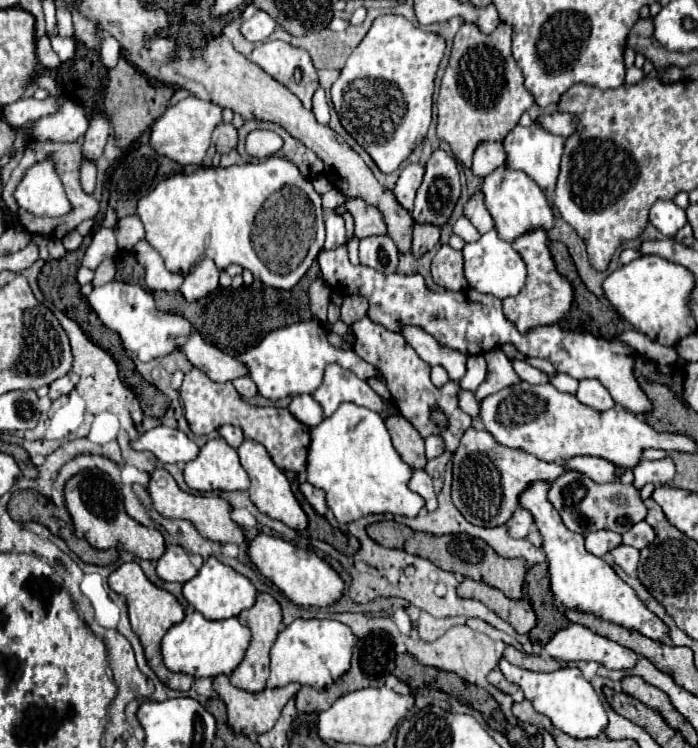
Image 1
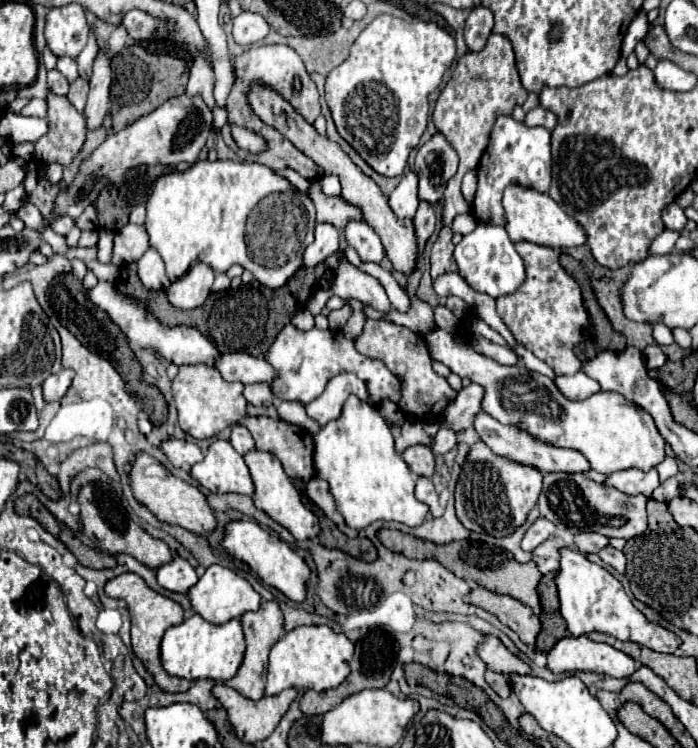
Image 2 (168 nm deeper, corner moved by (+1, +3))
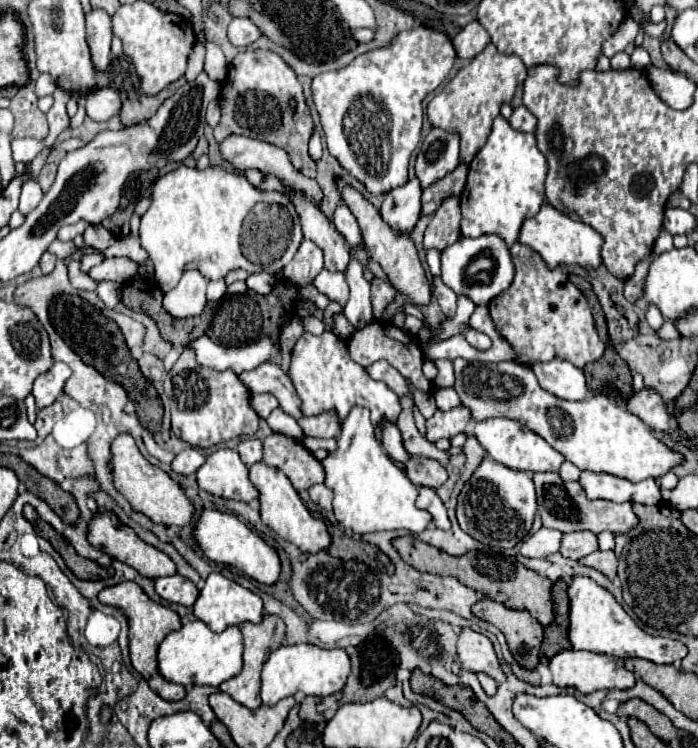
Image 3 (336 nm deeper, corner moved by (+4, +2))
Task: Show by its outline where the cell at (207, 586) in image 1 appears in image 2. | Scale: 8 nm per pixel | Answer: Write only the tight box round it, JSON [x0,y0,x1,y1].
[189,565,261,625]

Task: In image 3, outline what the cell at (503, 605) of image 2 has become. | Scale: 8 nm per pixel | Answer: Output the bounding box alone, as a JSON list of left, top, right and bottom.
[472,598,544,666]

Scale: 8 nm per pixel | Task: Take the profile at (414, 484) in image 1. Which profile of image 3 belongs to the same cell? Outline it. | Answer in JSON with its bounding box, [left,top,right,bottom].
[416,486,450,530]

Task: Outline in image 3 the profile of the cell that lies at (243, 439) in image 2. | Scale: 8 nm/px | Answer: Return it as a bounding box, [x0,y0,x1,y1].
[238,438,262,466]

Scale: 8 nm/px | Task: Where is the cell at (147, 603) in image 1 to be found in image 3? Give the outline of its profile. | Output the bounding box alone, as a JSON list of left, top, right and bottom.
[98,582,186,700]

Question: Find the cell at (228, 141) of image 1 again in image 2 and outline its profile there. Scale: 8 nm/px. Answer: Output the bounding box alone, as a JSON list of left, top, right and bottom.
[187,49,215,107]

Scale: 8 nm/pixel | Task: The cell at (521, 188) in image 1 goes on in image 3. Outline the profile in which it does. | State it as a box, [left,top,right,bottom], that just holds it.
[518,202,602,270]

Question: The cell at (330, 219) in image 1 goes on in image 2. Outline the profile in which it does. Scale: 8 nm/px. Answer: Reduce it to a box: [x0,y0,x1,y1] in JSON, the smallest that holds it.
[301,225,339,269]

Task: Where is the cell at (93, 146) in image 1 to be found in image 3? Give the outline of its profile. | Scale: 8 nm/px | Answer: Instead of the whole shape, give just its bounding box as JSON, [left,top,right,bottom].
[86,10,112,72]

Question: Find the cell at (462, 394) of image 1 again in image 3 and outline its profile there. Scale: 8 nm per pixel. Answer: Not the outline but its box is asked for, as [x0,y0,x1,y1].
[474,418,566,472]

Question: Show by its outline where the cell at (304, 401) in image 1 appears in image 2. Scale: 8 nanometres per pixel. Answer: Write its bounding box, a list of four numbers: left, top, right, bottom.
[275,401,321,435]

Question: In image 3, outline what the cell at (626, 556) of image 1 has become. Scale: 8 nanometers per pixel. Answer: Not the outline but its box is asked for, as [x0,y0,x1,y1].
[580,550,618,580]

